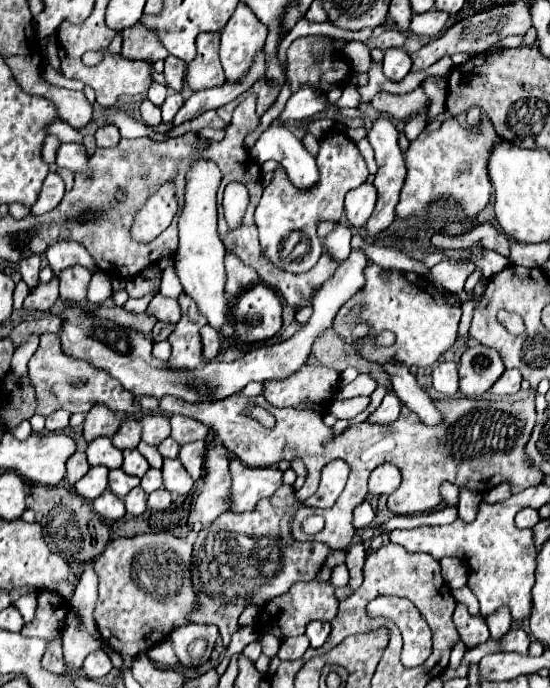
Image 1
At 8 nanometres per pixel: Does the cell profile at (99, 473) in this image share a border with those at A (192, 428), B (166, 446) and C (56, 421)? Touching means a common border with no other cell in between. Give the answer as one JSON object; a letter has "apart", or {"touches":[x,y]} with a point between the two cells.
{"A":"apart","B":"apart","C":"apart"}

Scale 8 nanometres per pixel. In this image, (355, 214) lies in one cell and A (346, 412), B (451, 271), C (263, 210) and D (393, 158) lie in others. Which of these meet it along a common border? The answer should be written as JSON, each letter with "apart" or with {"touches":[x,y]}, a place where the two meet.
{"A":"apart","B":"apart","C":{"touches":[350,190]},"D":{"touches":[375,203]}}

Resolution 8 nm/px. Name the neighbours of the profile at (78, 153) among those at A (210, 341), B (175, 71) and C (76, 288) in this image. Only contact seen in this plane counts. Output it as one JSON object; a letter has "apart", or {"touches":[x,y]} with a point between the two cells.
{"A":"apart","B":"apart","C":"apart"}

